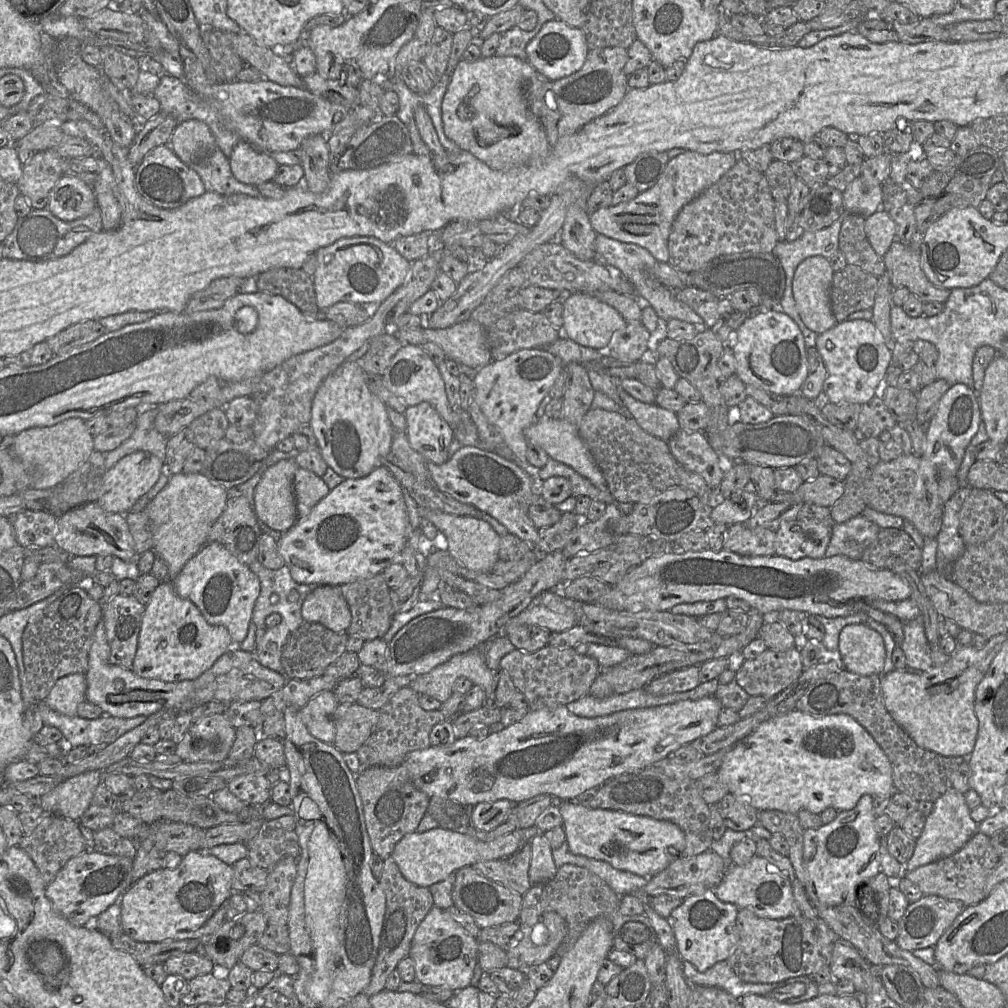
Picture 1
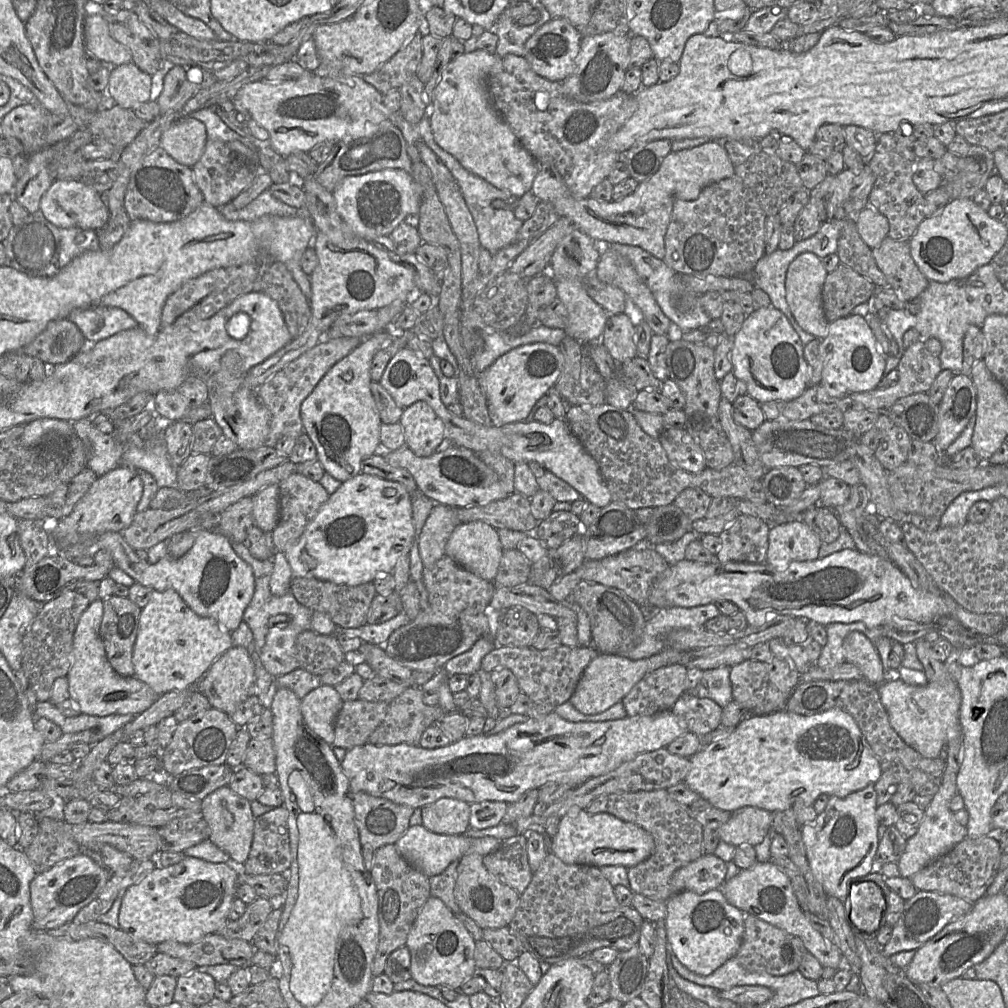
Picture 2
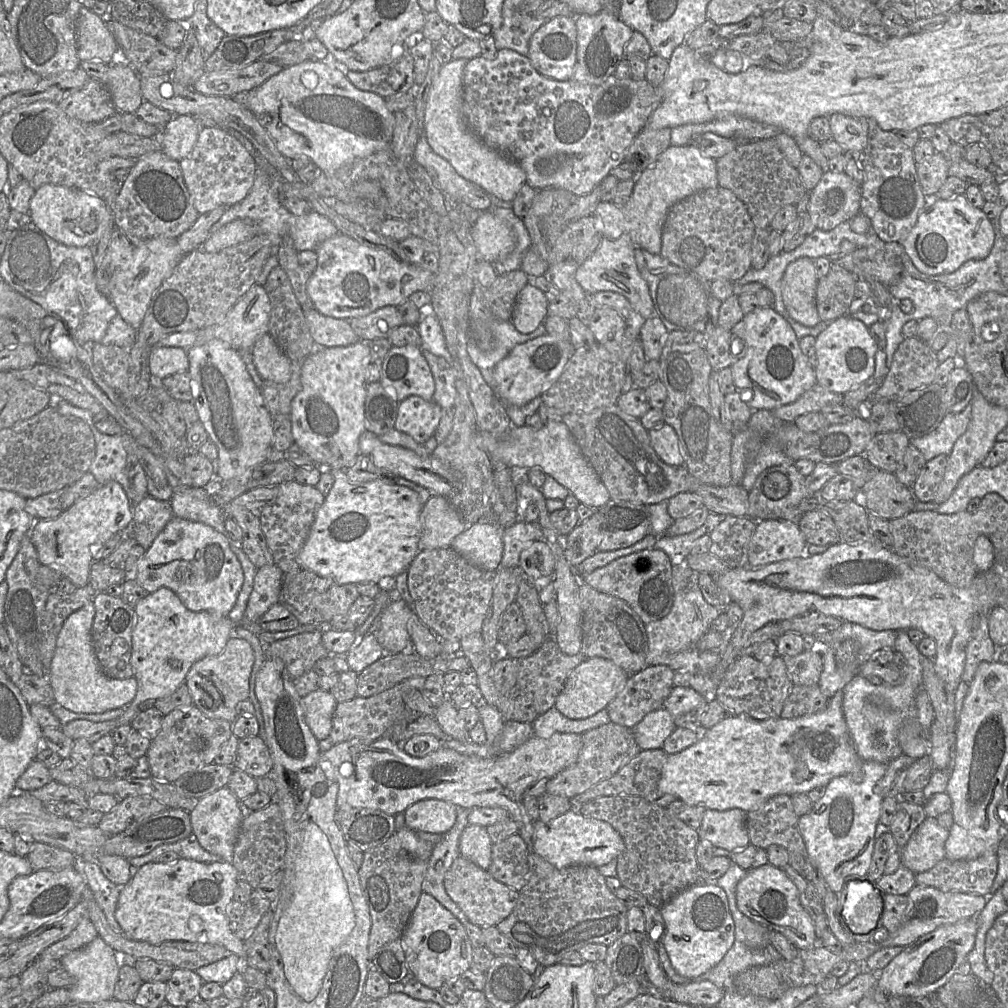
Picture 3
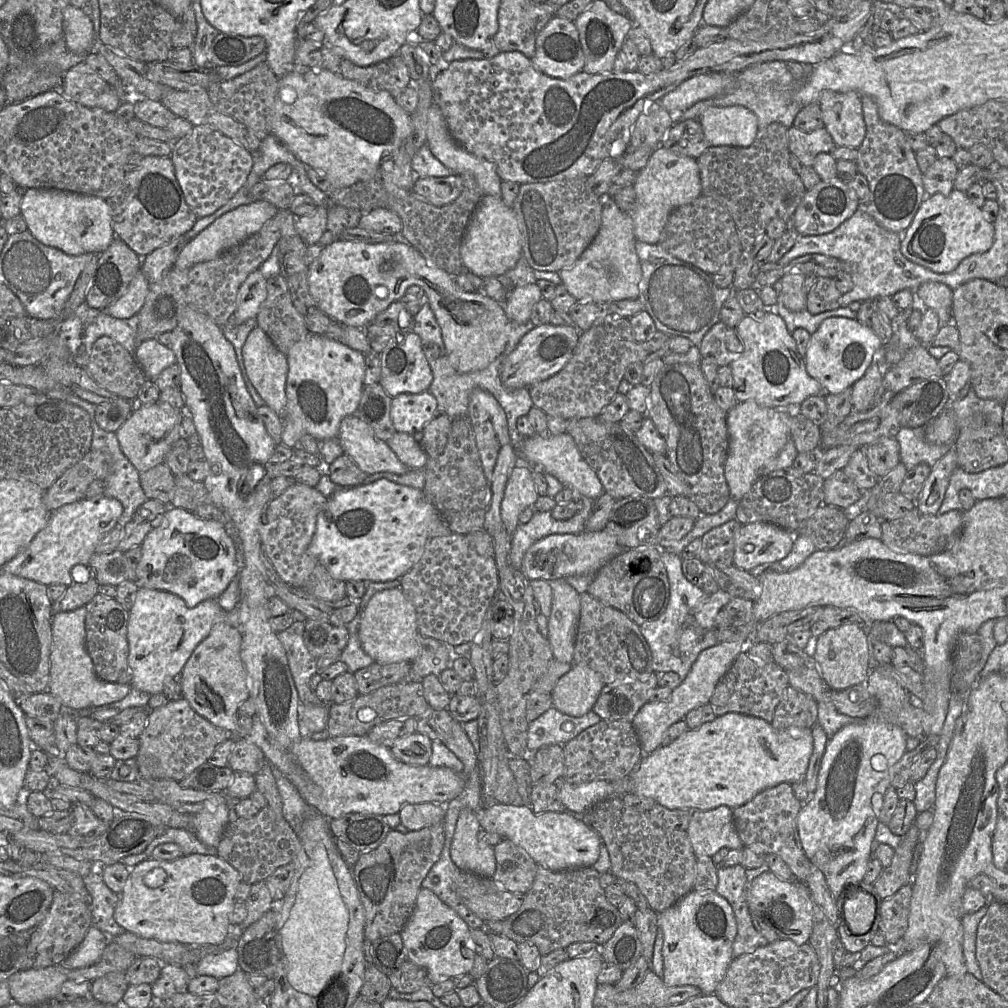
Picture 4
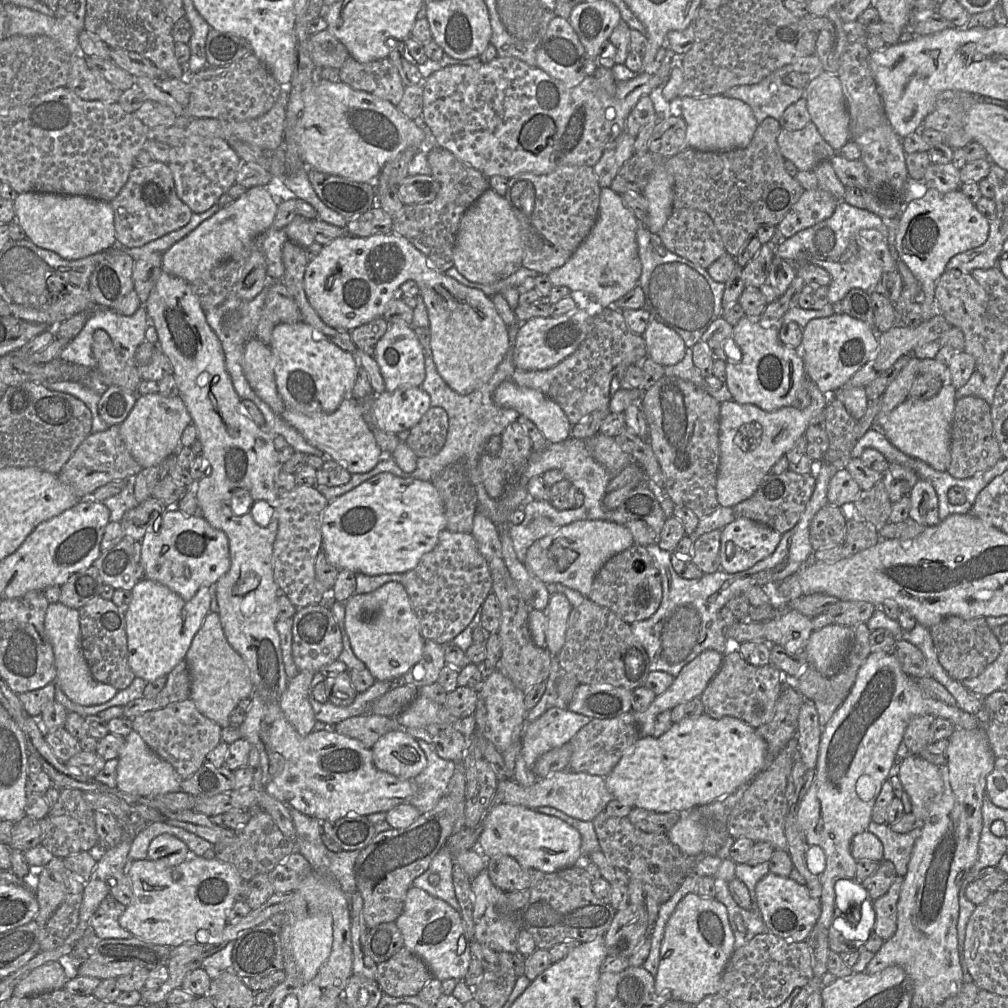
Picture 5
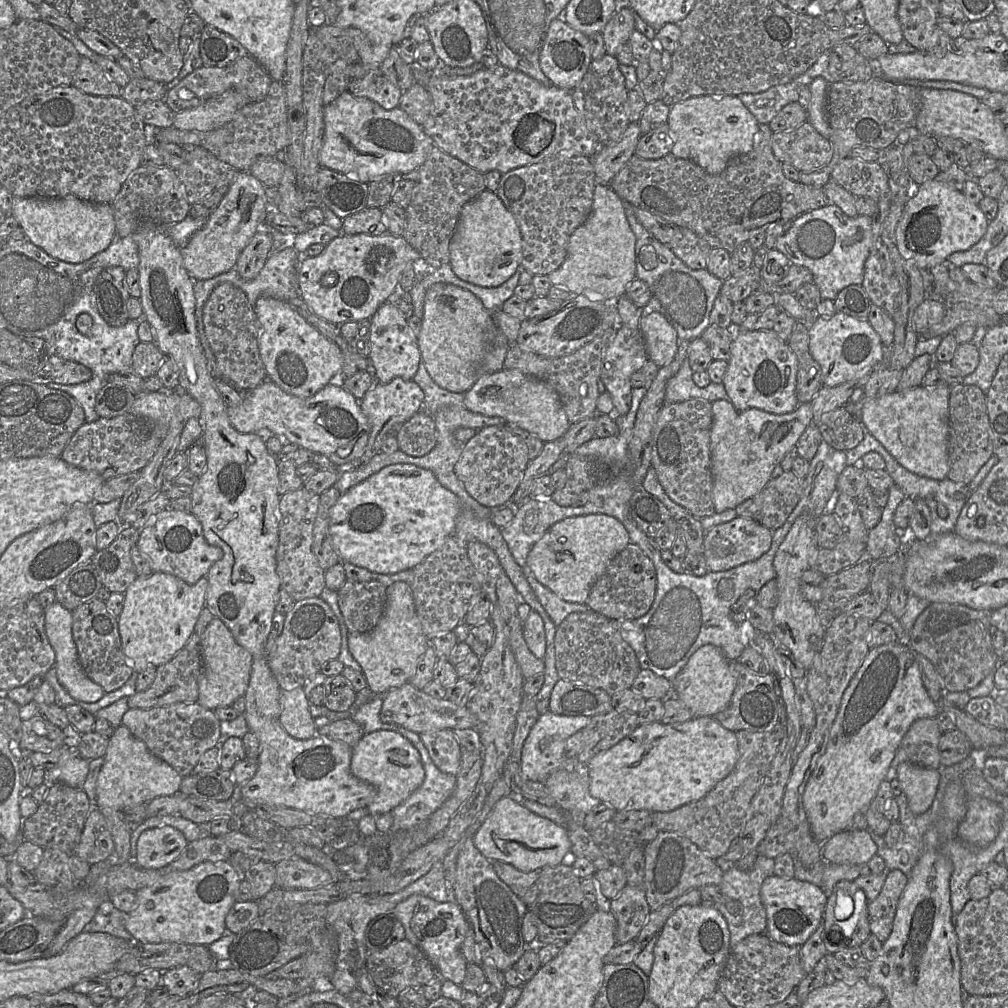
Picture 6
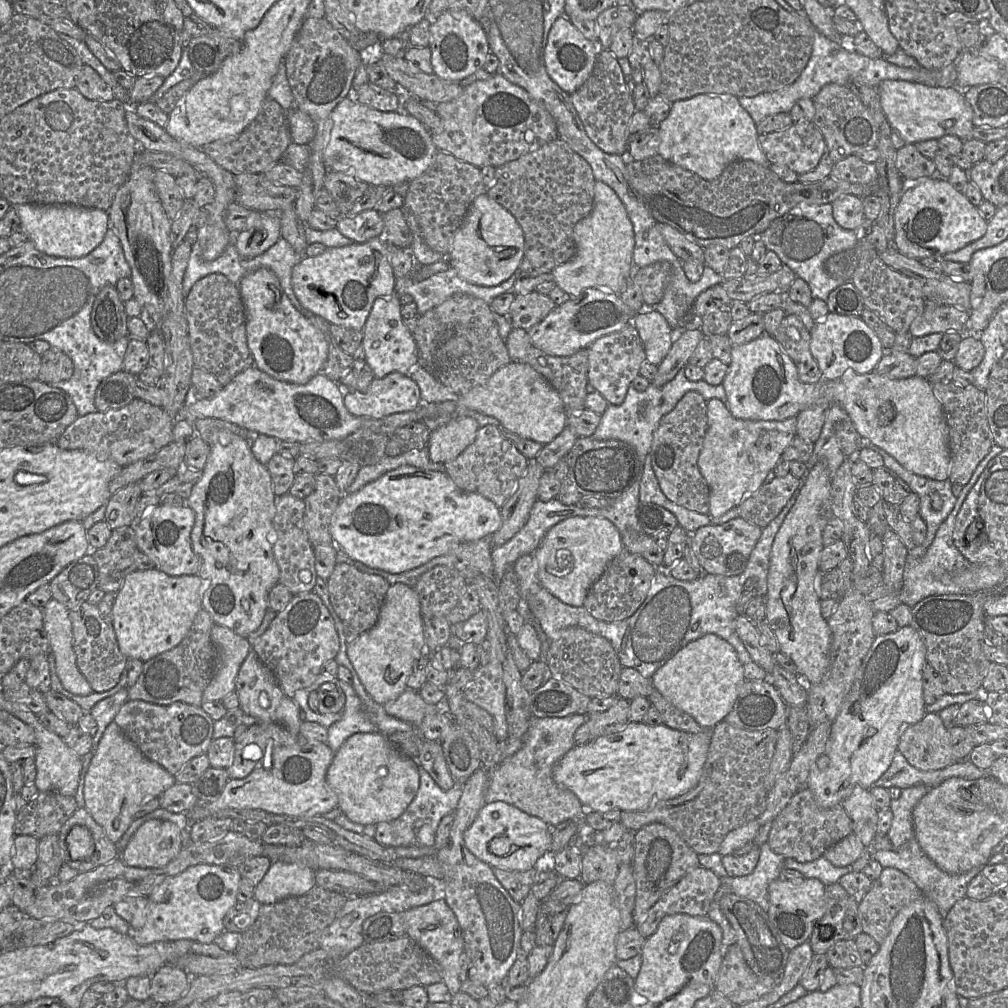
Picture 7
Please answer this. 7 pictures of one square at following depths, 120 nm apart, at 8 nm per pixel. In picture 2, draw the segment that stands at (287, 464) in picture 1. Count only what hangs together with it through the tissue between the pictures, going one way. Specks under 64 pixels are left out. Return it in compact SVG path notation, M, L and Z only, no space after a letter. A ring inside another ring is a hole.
M270 485L254 495L253 519L254 525L264 532L272 531L280 516L279 485Z

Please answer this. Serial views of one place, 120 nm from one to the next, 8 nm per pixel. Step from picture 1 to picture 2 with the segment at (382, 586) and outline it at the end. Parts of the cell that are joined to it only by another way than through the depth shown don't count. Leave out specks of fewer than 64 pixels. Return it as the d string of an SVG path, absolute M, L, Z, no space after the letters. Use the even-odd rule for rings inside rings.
M293 577L290 591L303 606L327 614L338 628L357 628L365 625L371 602L377 595L373 582L349 586L314 577Z

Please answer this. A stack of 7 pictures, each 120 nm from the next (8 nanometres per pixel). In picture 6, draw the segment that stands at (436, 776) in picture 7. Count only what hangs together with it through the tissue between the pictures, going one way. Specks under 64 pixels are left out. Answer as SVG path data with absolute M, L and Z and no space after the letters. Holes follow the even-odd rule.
M453 730L428 731L419 735L436 767L444 773L457 775L461 758L461 745Z

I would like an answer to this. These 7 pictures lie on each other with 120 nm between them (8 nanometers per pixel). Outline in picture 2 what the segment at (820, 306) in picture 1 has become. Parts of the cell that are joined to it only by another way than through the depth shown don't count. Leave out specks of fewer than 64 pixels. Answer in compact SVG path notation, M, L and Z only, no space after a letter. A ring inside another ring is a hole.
M803 253L790 263L785 280L786 300L795 321L802 330L819 340L827 336L829 328L822 307L822 288L827 274L819 257Z

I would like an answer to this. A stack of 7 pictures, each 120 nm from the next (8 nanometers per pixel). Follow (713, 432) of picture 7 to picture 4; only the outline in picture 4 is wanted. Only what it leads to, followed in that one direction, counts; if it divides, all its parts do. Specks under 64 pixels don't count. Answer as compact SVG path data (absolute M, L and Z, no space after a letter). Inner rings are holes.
M751 400L738 402L727 411L728 453L724 475L730 499L740 501L750 491L760 475L760 469L772 460L791 438L796 415L799 414L795 407L761 407Z

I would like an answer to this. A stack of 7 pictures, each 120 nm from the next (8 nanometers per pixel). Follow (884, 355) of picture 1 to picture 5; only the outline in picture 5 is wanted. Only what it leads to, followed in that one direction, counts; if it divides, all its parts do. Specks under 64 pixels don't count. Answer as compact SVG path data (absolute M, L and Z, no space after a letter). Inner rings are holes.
M846 315L815 318L802 328L800 355L805 375L826 396L834 395L876 352L878 334L865 322Z

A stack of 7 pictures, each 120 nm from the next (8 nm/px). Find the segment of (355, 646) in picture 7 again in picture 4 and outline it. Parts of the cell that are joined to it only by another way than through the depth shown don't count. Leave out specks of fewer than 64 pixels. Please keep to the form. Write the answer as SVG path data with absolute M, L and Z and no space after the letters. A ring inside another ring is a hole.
M400 587L376 592L360 614L361 646L377 663L412 662L418 655L418 633L415 607Z

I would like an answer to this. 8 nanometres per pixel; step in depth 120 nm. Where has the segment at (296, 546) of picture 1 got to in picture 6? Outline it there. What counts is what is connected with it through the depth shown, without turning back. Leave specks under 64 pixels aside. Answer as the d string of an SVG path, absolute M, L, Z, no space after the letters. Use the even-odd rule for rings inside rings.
M395 464L381 469L343 493L330 511L329 531L342 562L349 562L380 574L411 569L440 549L454 534L461 511L458 497L445 488L429 470L411 464Z

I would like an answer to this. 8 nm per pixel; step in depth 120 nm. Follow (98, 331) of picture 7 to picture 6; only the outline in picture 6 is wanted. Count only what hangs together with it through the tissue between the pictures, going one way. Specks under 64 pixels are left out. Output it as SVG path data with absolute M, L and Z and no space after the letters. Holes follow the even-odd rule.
M120 266L104 269L94 283L96 304L104 320L112 326L122 326L128 320L129 289L126 271Z

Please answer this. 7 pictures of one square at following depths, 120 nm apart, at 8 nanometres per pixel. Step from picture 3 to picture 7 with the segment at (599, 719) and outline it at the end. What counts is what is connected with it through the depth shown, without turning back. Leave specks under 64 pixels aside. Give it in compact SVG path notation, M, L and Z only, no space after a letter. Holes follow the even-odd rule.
M569 715L566 717L532 718L527 733L522 737L523 746L512 756L502 761L493 770L490 770L489 784L485 792L485 802L489 804L495 801L503 801L511 804L529 815L536 816L549 826L556 826L566 820L573 820L578 824L577 838L581 844L592 845L592 828L587 825L585 816L587 809L582 805L579 798L570 790L558 785L553 779L553 768L557 762L570 750L574 744L574 734L577 729L587 720L586 715ZM551 736L551 742L546 742L546 737Z

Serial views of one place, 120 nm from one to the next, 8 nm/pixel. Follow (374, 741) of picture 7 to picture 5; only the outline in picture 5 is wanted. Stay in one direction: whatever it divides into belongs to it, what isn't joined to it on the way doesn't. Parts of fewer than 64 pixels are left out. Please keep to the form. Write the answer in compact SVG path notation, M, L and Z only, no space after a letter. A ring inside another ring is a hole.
M405 729L389 731L371 747L377 769L401 779L413 779L427 766L427 758L416 738Z

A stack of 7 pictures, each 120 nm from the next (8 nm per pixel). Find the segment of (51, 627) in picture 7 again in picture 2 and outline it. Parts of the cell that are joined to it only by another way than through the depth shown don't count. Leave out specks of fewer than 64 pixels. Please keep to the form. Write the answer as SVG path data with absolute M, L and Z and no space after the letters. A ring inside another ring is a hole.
M97 599L90 603L77 624L73 638L73 663L66 675L70 698L79 704L82 713L88 715L140 714L147 710L159 695L135 676L123 677L112 668L100 636L102 617L103 600Z

